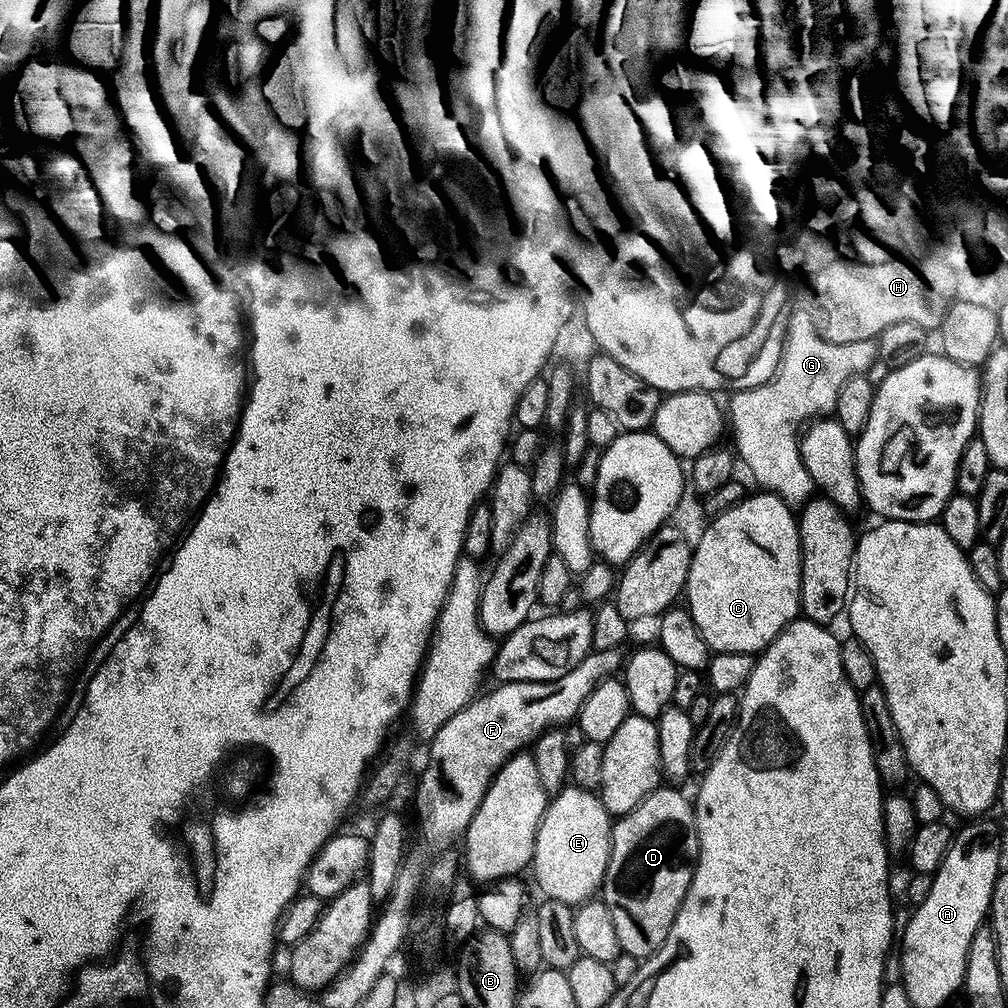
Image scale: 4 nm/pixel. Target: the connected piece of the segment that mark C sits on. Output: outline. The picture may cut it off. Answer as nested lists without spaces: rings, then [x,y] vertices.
[[[756,490],[707,521],[708,529],[695,541],[686,589],[686,607],[713,653],[760,654],[793,620],[801,615],[802,550],[800,526],[793,505],[773,492]]]

